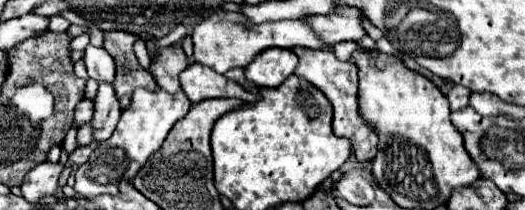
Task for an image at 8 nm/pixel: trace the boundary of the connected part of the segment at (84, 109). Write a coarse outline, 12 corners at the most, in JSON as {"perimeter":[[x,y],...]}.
{"perimeter":[[84,99],[76,107],[76,127],[92,119],[94,103]]}

